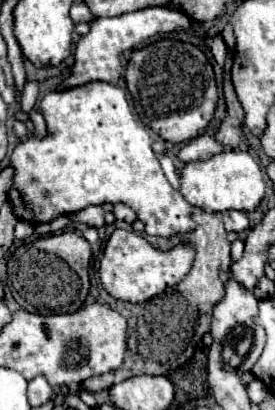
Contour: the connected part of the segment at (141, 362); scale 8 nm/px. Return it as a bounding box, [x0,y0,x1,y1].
[82,207,230,393]

